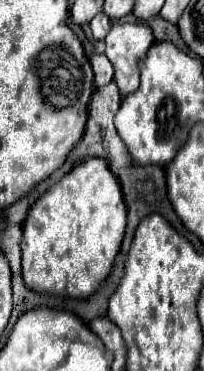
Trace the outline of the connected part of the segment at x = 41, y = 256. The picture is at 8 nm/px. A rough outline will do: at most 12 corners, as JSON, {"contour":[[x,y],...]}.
{"contour":[[86,159],[28,211],[22,279],[90,297],[126,229],[120,183]]}

